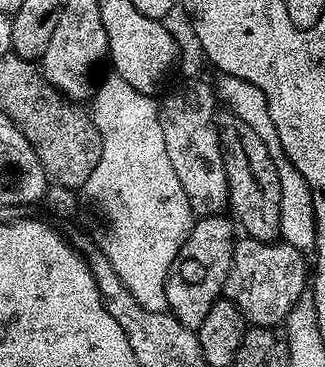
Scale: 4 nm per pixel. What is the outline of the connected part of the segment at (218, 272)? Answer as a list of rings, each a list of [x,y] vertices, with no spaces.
[[[227,214],[205,215],[193,222],[190,237],[186,237],[166,281],[168,311],[182,325],[200,328],[202,321],[206,321],[206,313],[221,298],[237,238],[237,228]]]

